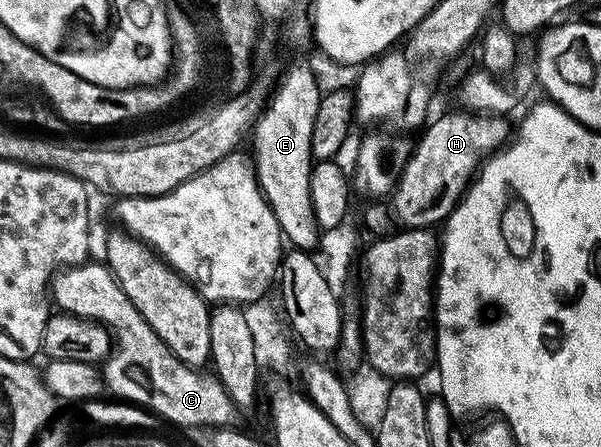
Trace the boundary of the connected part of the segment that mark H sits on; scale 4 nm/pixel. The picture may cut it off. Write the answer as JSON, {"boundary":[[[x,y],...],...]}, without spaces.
{"boundary":[[[464,110],[456,111],[439,117],[433,125],[430,123],[420,133],[420,135],[422,134],[421,141],[417,140],[412,145],[409,161],[406,162],[405,168],[397,179],[396,187],[391,192],[391,211],[398,221],[402,220],[402,225],[405,228],[428,228],[440,225],[445,217],[453,211],[457,201],[464,196],[465,189],[469,187],[477,169],[494,152],[504,148],[510,139],[511,124],[509,128],[510,121],[506,117]]]}

